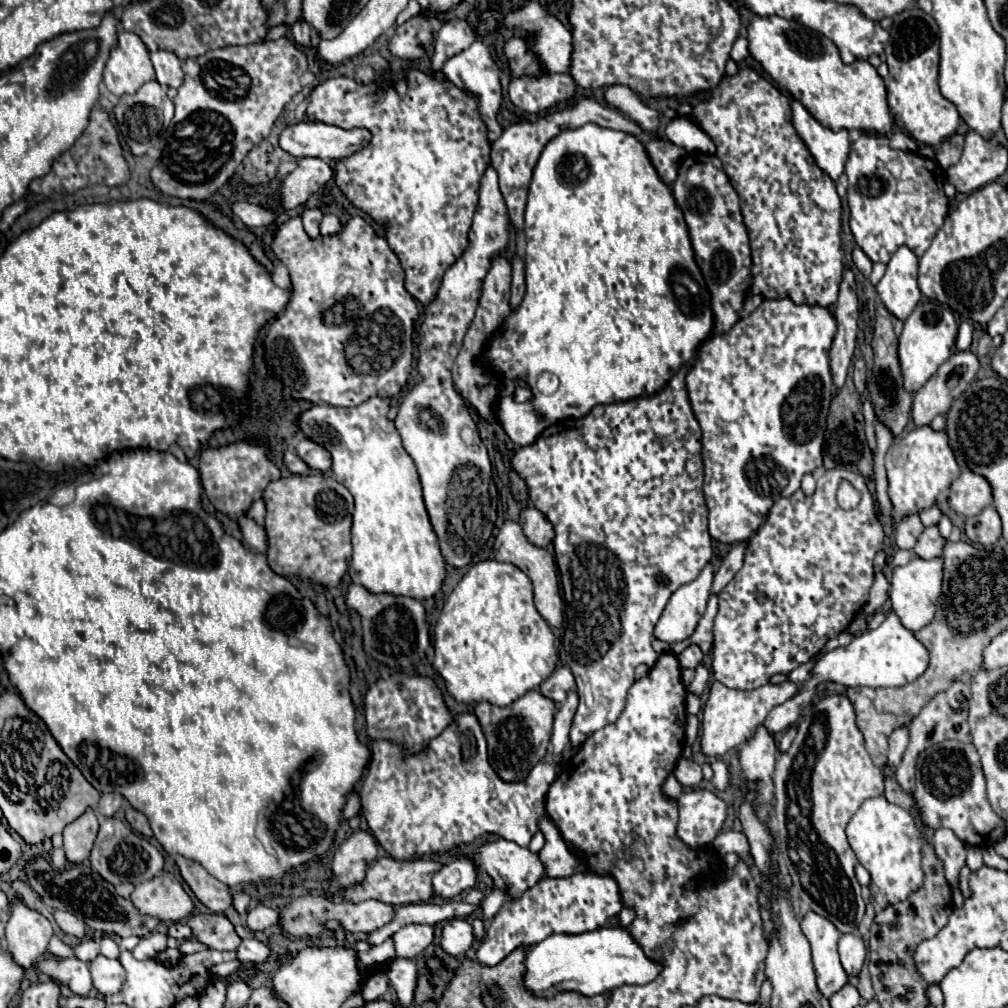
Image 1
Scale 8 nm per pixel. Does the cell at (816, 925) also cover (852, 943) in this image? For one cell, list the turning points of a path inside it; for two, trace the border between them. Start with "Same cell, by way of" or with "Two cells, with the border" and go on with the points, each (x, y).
Two cells, with the border (841, 933), (840, 939), (838, 940), (840, 960), (842, 966), (844, 967), (844, 970), (846, 970), (848, 976), (851, 979)

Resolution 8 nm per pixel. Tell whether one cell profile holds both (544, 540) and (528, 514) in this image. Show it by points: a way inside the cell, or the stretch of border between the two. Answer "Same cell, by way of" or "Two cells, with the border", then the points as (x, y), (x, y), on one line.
Same cell, by way of (534, 536)

